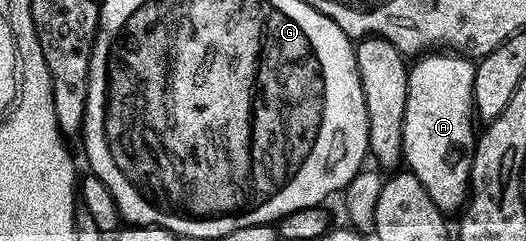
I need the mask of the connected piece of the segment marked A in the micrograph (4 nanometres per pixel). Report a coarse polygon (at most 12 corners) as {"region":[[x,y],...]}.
{"region":[[476,67],[409,69],[407,169],[441,212],[471,193]]}

